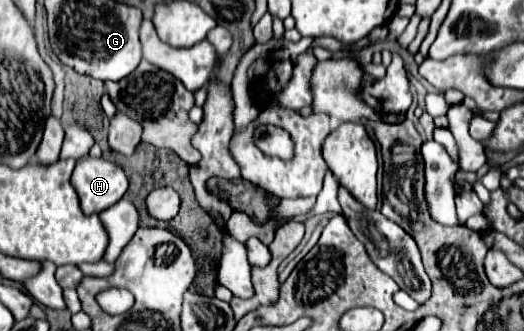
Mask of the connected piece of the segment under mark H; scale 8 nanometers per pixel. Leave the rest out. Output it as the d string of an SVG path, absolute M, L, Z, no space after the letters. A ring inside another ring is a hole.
M85 155L79 159L71 181L79 195L81 209L87 213L101 213L105 207L115 205L127 191L123 169L103 157Z

